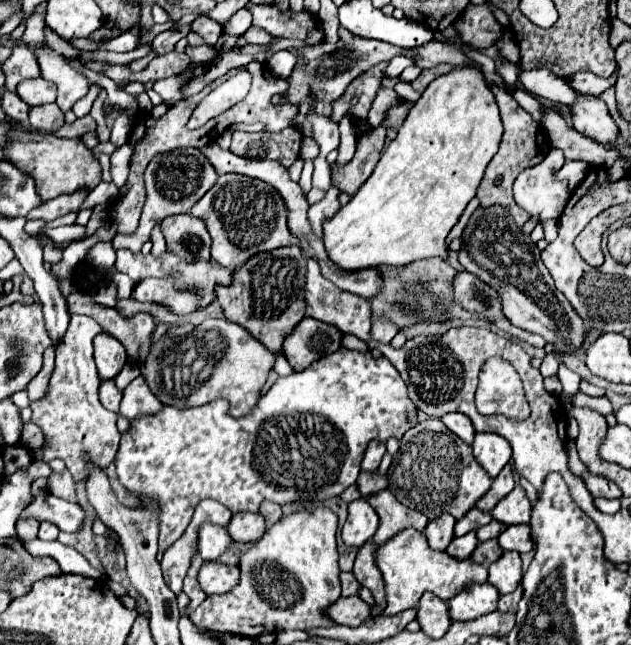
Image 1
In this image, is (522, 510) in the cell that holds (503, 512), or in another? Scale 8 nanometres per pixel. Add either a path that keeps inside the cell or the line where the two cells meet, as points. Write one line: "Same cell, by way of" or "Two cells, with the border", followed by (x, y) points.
Same cell, by way of (512, 515)

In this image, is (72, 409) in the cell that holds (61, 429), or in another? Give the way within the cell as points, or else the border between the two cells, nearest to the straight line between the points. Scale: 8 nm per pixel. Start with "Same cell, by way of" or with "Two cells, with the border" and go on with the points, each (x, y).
Same cell, by way of (68, 421)

